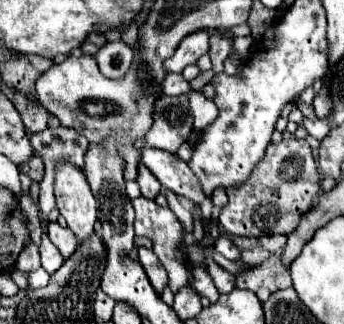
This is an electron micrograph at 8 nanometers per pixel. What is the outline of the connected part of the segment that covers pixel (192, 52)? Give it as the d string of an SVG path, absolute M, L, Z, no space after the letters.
M207 32L189 34L179 44L175 54L165 61L164 67L168 72L182 73L185 66L195 64L207 50L209 50L209 34Z

